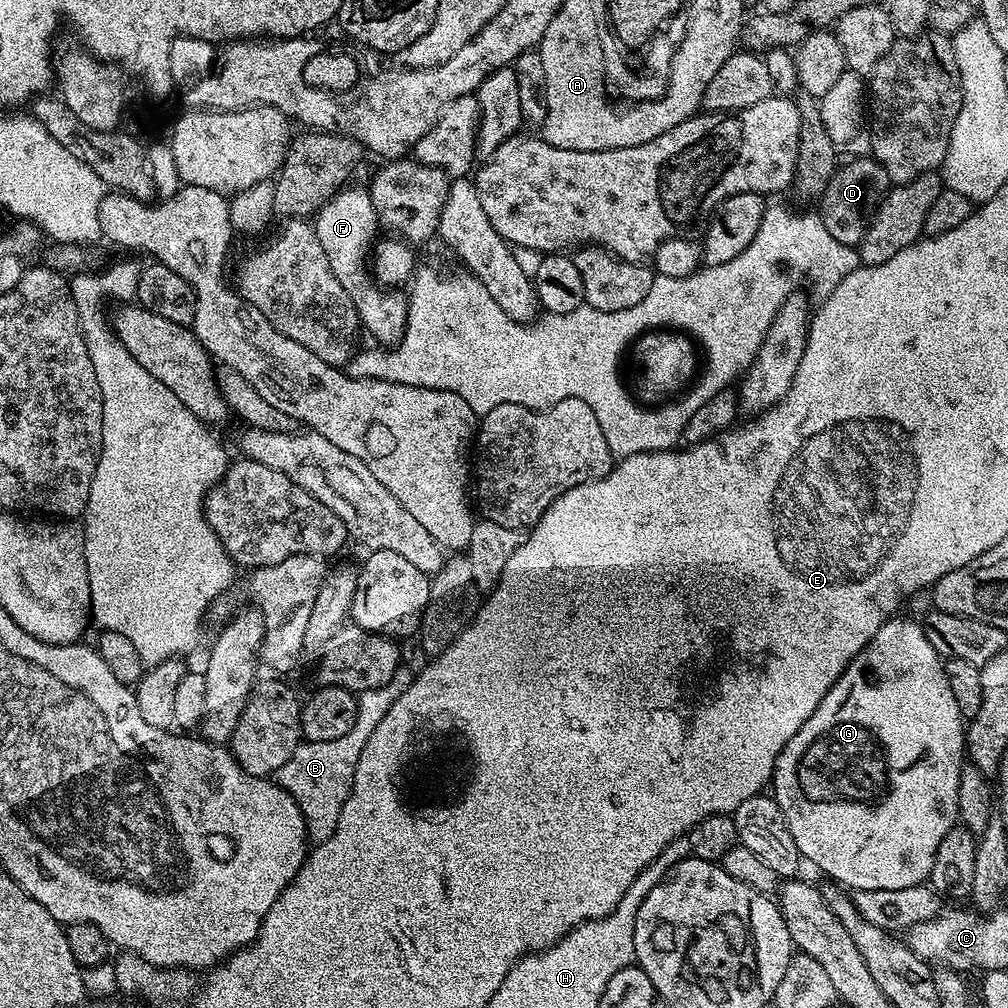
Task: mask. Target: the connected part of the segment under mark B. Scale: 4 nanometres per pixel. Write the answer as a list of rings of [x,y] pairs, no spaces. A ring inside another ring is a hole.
[[[401,666],[394,678],[390,678],[390,682],[374,690],[359,693],[358,718],[350,729],[350,734],[344,735],[343,738],[334,738],[334,742],[299,743],[289,761],[274,773],[275,783],[286,789],[294,802],[298,802],[308,827],[308,839],[313,845],[326,842],[332,837],[334,830],[338,830],[338,814],[342,814],[342,806],[346,806],[362,746],[370,742],[370,734],[374,734],[378,722],[386,718],[386,710],[390,710],[390,706],[398,702],[400,695],[412,685],[413,679],[413,669]]]

